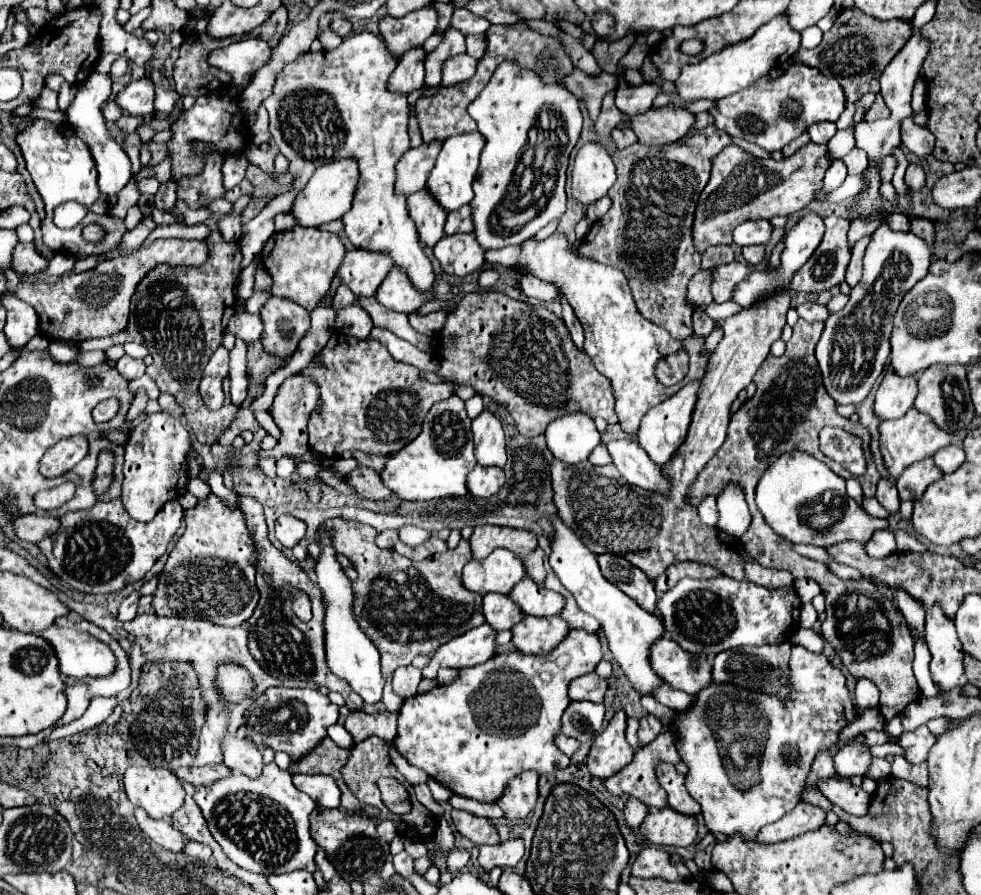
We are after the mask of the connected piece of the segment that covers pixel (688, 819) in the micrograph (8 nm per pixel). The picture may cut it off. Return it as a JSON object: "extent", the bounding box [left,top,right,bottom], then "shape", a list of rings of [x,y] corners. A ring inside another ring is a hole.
{"extent":[640,808,696,846],"shape":[[[650,808],[648,820],[640,826],[640,832],[652,844],[688,846],[696,838],[696,818],[676,812],[674,808]]]}

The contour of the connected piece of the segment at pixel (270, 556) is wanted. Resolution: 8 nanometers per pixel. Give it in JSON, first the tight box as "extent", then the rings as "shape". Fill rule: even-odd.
{"extent":[240,496,362,710],"shape":[[[240,496],[240,508],[244,510],[244,514],[248,518],[248,528],[252,530],[252,540],[256,542],[256,548],[258,548],[256,582],[260,586],[260,602],[256,606],[256,614],[252,614],[252,618],[248,620],[248,624],[250,624],[250,634],[248,634],[250,654],[256,658],[256,662],[270,676],[280,678],[280,680],[316,682],[318,686],[326,686],[328,690],[340,692],[350,710],[360,710],[362,698],[348,686],[348,682],[344,682],[342,678],[336,678],[326,666],[324,628],[322,628],[322,614],[325,614],[325,608],[320,589],[310,580],[308,572],[304,572],[296,562],[286,558],[276,546],[272,546],[272,542],[268,540],[268,528],[264,522],[262,506],[252,498]],[[282,582],[294,584],[296,588],[304,590],[310,596],[310,602],[312,602],[312,620],[310,622],[300,622],[292,614],[290,598],[282,590]]]}

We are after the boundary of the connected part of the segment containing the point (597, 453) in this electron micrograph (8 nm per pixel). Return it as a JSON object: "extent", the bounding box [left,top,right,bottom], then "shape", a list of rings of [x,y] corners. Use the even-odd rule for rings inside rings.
{"extent":[588,444,612,466],"shape":[[[598,444],[598,446],[592,450],[592,454],[590,454],[590,458],[588,458],[588,460],[590,460],[590,462],[594,462],[596,466],[612,462],[612,460],[610,460],[610,454],[608,454],[608,450],[604,450],[604,446],[602,446],[602,444]]]}

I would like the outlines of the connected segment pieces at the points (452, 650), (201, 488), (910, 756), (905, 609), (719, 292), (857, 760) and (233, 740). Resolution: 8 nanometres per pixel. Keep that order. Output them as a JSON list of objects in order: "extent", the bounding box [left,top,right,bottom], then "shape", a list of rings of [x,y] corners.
[{"extent":[422,624,496,678],"shape":[[[482,624],[478,628],[468,630],[460,638],[440,646],[436,654],[432,654],[430,664],[422,670],[424,678],[436,678],[440,668],[468,668],[490,660],[496,654],[496,630],[490,624]]]},{"extent":[188,478,210,500],"shape":[[[192,478],[188,482],[188,492],[192,492],[198,500],[206,500],[210,496],[210,486],[202,478]]]},{"extent":[900,726,936,764],"shape":[[[920,726],[912,732],[902,732],[900,736],[900,746],[906,748],[906,760],[912,764],[924,762],[934,742],[936,742],[936,736],[926,726]]]},{"extent":[894,588,926,632],"shape":[[[900,588],[896,590],[894,598],[896,598],[898,608],[900,608],[900,610],[902,610],[902,614],[906,616],[908,624],[910,624],[910,626],[914,626],[916,630],[920,628],[920,632],[922,632],[922,628],[924,628],[924,614],[926,614],[926,610],[924,610],[922,602],[920,602],[920,600],[916,600],[914,596],[910,596],[906,590],[900,590]]]},{"extent":[712,262,752,302],"shape":[[[730,262],[730,264],[722,264],[722,266],[716,266],[712,276],[712,296],[714,296],[714,302],[726,302],[730,300],[730,294],[736,286],[736,282],[742,282],[748,274],[752,272],[750,266],[742,264],[742,262]]]},{"extent":[834,734,872,778],"shape":[[[858,734],[850,744],[842,746],[840,752],[834,756],[836,772],[844,778],[850,776],[866,776],[872,764],[872,754],[868,744],[864,742],[864,736]]]},{"extent":[222,734,264,778],"shape":[[[226,734],[222,738],[222,754],[224,754],[224,764],[230,770],[238,770],[242,774],[248,774],[250,778],[260,776],[260,770],[264,766],[262,752],[260,746],[254,744],[252,740]]]}]

